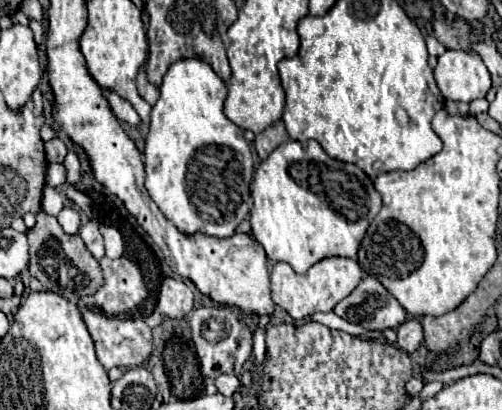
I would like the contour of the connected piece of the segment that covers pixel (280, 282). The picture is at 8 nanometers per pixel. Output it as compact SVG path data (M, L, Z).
M327 257L315 263L307 273L299 275L291 269L289 263L275 263L271 271L271 297L273 301L283 307L295 321L303 321L311 313L317 311L333 311L333 307L345 299L357 283L363 279L363 271L357 259L347 257Z

